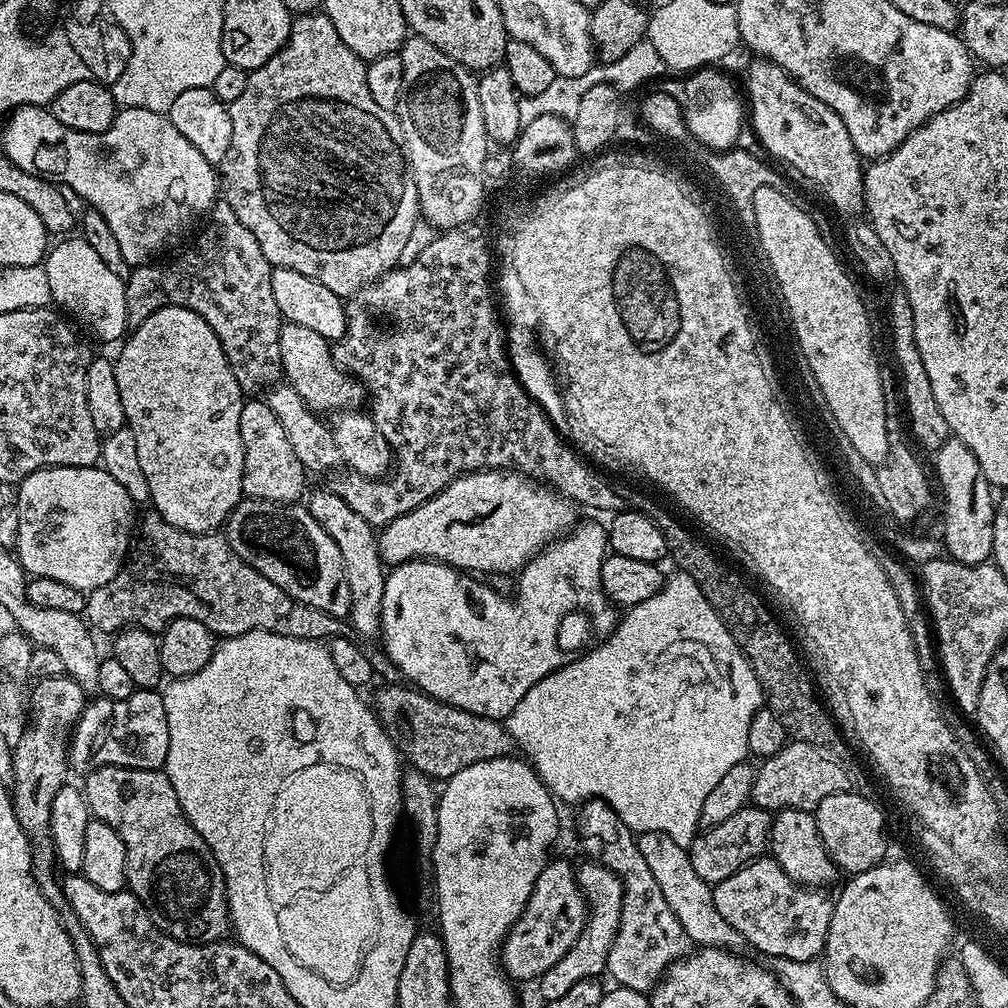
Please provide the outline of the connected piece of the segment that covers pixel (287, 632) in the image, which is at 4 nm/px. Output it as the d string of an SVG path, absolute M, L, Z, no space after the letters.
M155 510L149 511L149 516L141 520L139 517L134 528L134 539L124 557L124 565L118 574L114 574L114 578L110 578L110 582L106 582L106 586L98 586L93 592L87 593L82 615L97 633L109 634L129 626L159 634L168 623L178 618L194 618L194 622L202 622L202 626L220 638L266 630L270 634L282 634L290 638L323 641L341 635L346 628L341 617L331 616L326 614L326 610L318 610L318 606L306 606L306 602L290 598L286 590L274 586L270 578L258 574L254 566L234 554L223 535L178 530L178 526L170 526L170 522L166 522L166 518L162 518Z

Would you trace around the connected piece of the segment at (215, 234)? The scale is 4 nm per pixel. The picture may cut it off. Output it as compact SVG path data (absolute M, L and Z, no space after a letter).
M223 198L212 205L207 220L208 225L197 234L196 241L169 264L149 262L131 269L124 286L128 323L141 324L159 308L170 306L198 314L222 342L240 389L256 394L259 388L275 385L284 370L280 357L282 317L270 286L273 266L262 254L258 238L238 222L238 214Z

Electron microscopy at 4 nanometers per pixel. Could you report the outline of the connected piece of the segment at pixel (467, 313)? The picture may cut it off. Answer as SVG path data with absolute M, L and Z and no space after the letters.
M473 222L464 224L460 228L449 228L441 231L426 246L426 250L422 250L422 254L418 254L418 258L414 258L414 262L410 262L410 266L405 268L397 266L392 271L385 272L377 280L370 281L364 288L358 289L353 296L347 297L348 325L346 326L346 334L335 345L334 356L341 369L347 370L353 377L358 378L370 404L372 400L370 415L378 426L378 430L382 430L382 438L386 438L386 442L392 447L392 454L395 460L394 471L391 473L391 476L393 475L392 480L388 480L389 478L369 478L351 470L344 470L336 474L341 474L341 476L333 478L330 490L334 494L338 494L338 498L342 498L342 502L346 502L346 506L350 506L350 510L354 510L354 514L361 516L365 522L373 526L383 526L394 522L394 518L398 518L402 514L422 506L430 498L434 498L434 494L442 491L456 477L463 476L466 472L479 472L490 468L499 468L501 470L515 470L539 483L546 484L581 509L597 508L600 512L615 514L625 507L623 495L619 491L616 493L595 472L597 469L591 463L585 462L580 452L560 432L559 434L556 433L558 431L557 425L549 419L544 409L523 388L519 378L513 371L512 361L509 360L504 328L500 325L500 320L496 314L496 304L492 300L486 300L484 284L486 282L486 274L490 273L491 270L493 273L494 256L491 251L488 253L490 240L484 237L484 232L478 225L479 223Z

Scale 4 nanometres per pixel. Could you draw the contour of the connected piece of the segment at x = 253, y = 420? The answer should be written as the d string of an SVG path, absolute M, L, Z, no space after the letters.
M245 399L240 429L244 443L243 495L253 500L269 500L275 504L297 503L305 495L306 470L302 462L298 462L298 457L295 456L294 449L286 438L286 429L282 426L282 422L278 422L274 410L270 410L267 399Z

